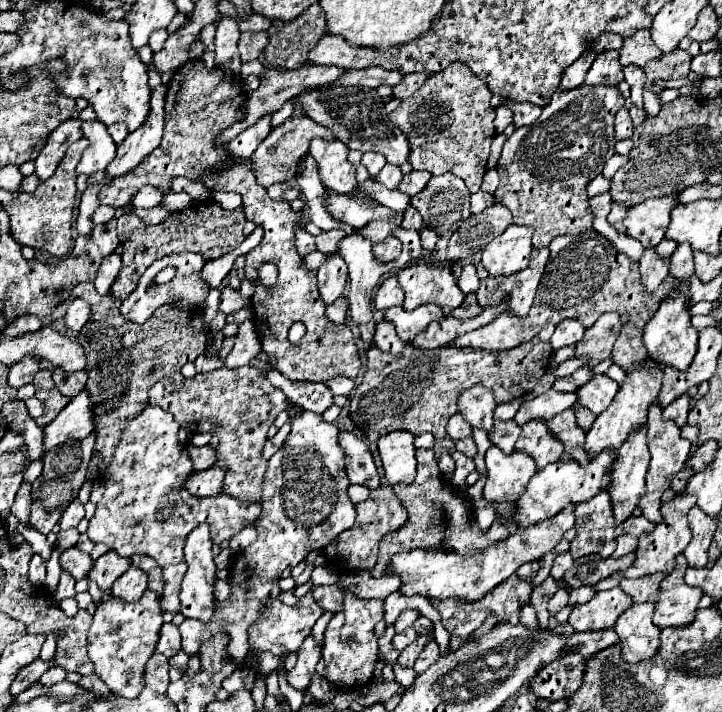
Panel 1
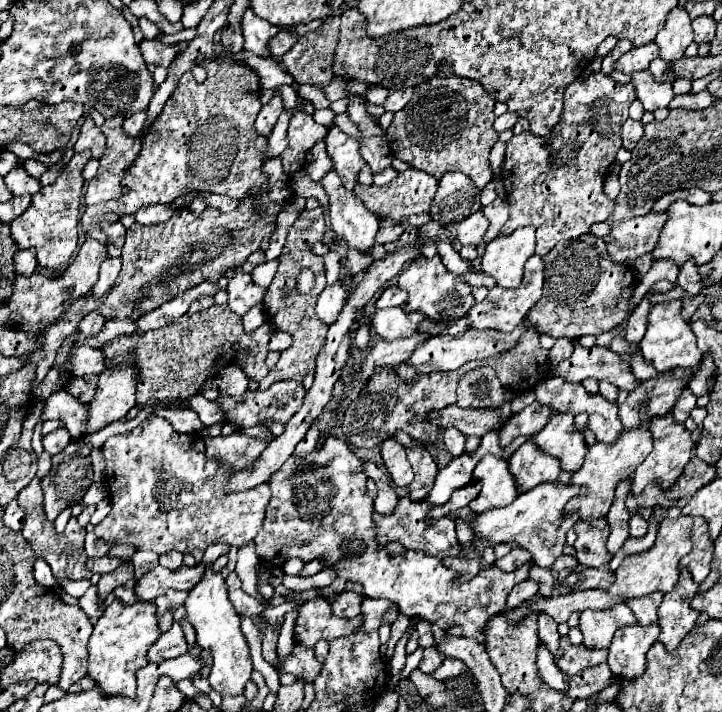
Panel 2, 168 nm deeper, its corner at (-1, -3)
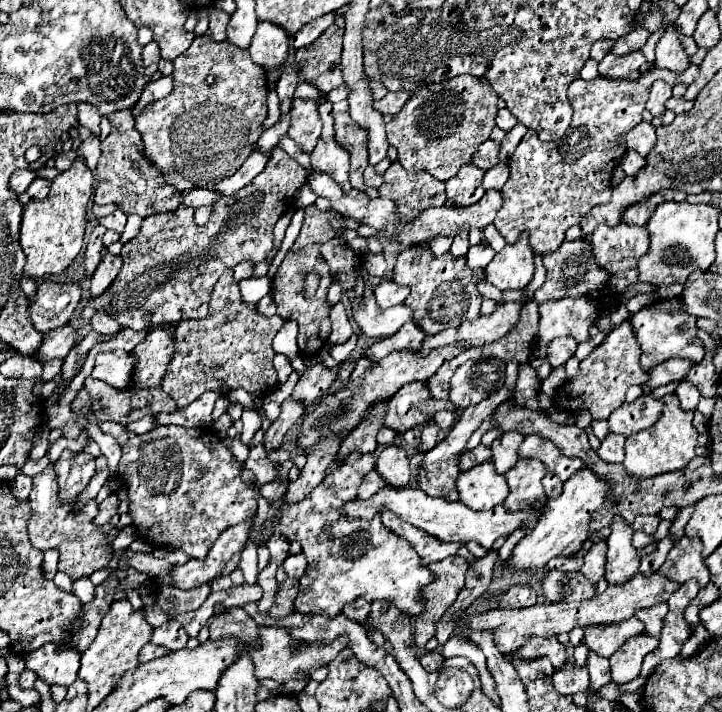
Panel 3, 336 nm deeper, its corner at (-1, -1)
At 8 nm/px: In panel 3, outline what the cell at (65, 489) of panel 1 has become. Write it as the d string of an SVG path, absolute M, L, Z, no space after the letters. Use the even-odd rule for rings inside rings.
M67 449L55 463L55 473L63 501L71 501L87 487L87 483L95 475L95 457Z

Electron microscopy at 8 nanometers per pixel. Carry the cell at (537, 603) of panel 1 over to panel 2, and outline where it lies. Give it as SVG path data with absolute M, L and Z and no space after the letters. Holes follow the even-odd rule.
M539 615L539 639L543 643L547 643L549 651L553 651L553 655L557 653L559 633L557 633L557 621L551 619L551 615Z

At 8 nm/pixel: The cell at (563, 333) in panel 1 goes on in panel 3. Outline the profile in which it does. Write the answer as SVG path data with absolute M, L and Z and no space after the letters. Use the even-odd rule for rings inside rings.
M557 337L549 343L549 351L547 351L547 361L551 363L551 367L559 367L563 365L569 357L573 357L577 349L577 343L573 337Z

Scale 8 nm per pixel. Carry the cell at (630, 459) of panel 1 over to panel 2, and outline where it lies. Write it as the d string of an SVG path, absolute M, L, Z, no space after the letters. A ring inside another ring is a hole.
M631 477L623 479L619 483L619 487L615 489L615 499L613 499L613 505L607 513L607 523L611 527L611 535L607 539L607 549L611 551L611 555L615 555L619 551L619 547L623 545L623 541L629 537L629 517L631 517L631 511L627 509L625 505L625 499L631 491Z

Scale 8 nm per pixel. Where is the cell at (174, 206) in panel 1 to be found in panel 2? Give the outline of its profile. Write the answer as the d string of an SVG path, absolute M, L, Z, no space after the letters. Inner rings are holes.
M167 203L167 205L147 205L137 209L135 213L135 221L141 225L151 225L151 223L163 223L167 221L173 211L175 211L175 203Z

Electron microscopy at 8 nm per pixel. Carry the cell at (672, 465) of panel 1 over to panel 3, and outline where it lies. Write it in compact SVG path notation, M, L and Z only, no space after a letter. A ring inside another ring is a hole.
M675 393L665 395L661 399L663 413L661 417L647 429L631 435L625 441L625 469L631 477L653 477L661 473L675 471L675 467L687 467L687 463L695 457L695 445L697 445L697 429L693 425L693 411L683 411L679 407L679 399Z

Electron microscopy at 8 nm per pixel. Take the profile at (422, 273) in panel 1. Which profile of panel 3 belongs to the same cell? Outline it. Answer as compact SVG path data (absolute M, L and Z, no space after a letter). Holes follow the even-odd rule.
M415 245L401 251L393 269L393 281L411 287L405 305L413 311L415 325L427 335L477 319L483 301L477 283L483 279L485 269L471 269L467 267L465 257L453 257L451 253L437 259L427 245Z

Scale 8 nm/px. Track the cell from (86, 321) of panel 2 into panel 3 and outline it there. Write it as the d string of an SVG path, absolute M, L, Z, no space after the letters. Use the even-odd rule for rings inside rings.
M97 311L97 313L93 315L91 325L93 325L93 329L95 329L97 333L101 333L101 335L113 335L113 333L121 331L121 325L119 325L113 317L109 317L107 313L103 313L103 311Z

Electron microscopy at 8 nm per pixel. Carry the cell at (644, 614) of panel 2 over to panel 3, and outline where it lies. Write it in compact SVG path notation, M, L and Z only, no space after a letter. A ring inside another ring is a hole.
M657 605L657 607L651 607L651 609L639 609L639 613L635 613L635 617L639 621L643 621L645 625L645 633L647 635L653 635L653 637L659 637L661 633L661 627L663 627L663 619L667 615L667 605Z

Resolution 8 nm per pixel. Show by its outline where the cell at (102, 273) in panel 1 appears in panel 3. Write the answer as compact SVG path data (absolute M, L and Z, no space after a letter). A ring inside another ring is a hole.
M107 253L101 259L101 263L95 269L95 275L91 277L91 289L89 289L91 291L91 297L99 297L113 283L113 279L117 277L121 265L123 265L123 261L121 261L119 255Z

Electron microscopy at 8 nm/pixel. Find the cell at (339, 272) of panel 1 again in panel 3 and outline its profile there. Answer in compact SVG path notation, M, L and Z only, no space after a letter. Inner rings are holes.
M337 303L329 309L329 319L331 319L331 333L329 333L329 343L347 343L353 335L353 329L351 329L351 323L347 319L347 313L345 313L345 307L343 303Z

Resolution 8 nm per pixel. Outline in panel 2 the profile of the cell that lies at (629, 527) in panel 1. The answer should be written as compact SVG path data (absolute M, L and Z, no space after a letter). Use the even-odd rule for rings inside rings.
M633 515L629 519L629 527L631 527L629 529L631 537L643 537L647 533L647 521L643 517L639 517L639 515Z

